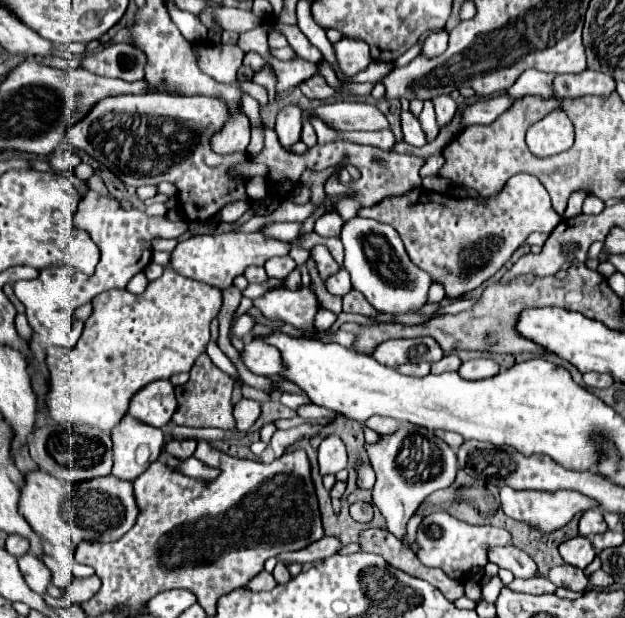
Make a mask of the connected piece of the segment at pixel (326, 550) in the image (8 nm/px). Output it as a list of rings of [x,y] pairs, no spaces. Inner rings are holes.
[[[324,536],[322,540],[306,546],[306,550],[298,550],[294,554],[280,554],[278,558],[282,562],[316,562],[316,560],[324,560],[324,558],[330,558],[334,556],[338,550],[342,548],[342,542],[334,536]]]

